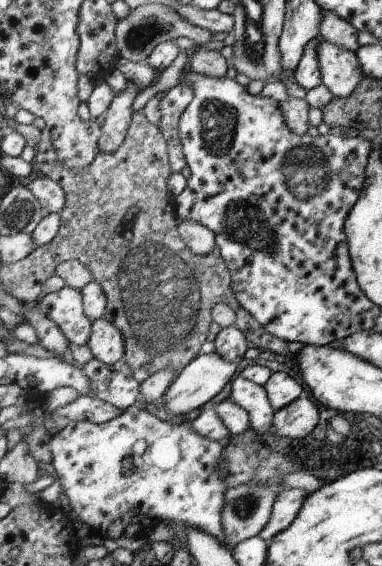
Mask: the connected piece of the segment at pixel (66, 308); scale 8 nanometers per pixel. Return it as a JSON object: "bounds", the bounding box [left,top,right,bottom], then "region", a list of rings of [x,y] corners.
{"bounds":[37,285,92,346],"region":[[[65,285],[59,291],[43,296],[37,306],[59,326],[69,342],[83,346],[91,340],[92,320],[84,310],[80,289]]]}

